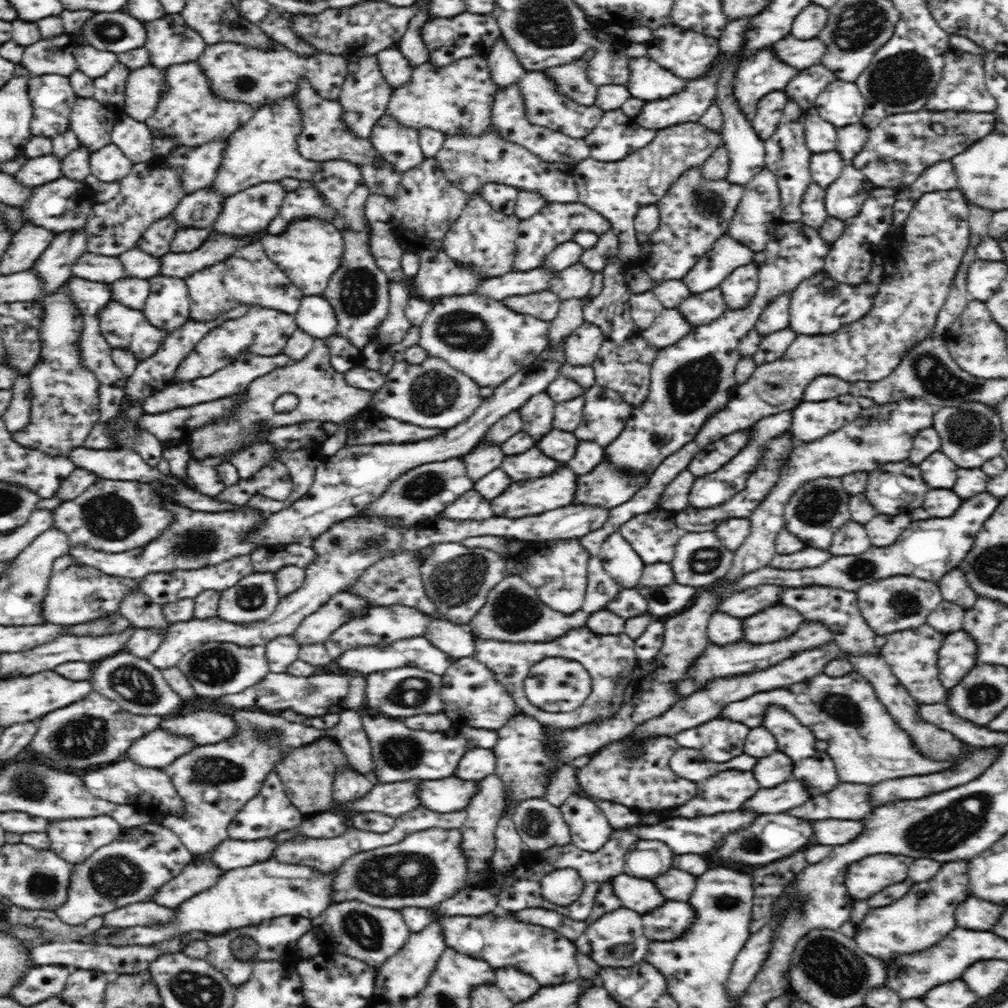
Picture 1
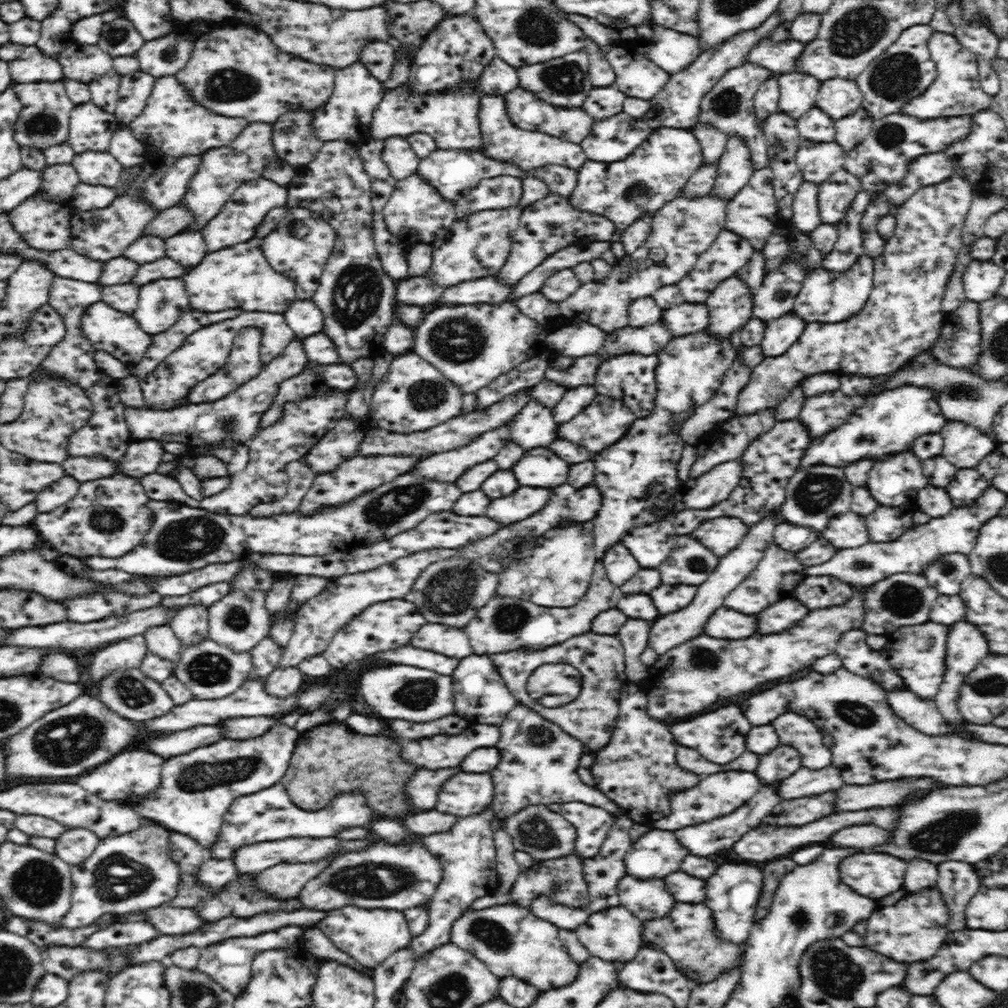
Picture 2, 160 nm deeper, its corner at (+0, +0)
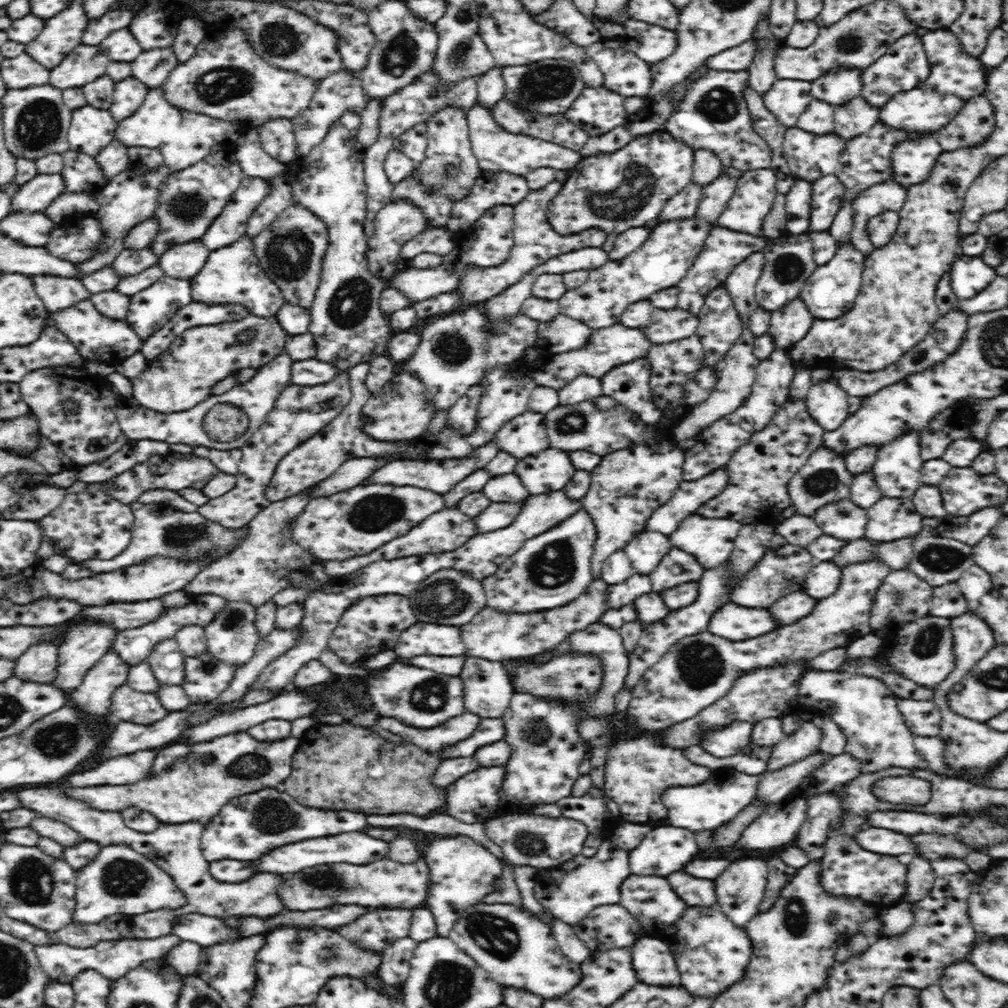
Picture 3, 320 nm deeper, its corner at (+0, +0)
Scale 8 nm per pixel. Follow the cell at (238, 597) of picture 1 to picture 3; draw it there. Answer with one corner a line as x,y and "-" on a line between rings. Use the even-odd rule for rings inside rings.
228,600
226,606
216,614
216,618
205,626
207,638
207,651
219,658
222,662
227,662
232,666
240,668
252,658
256,645
260,640
257,628
255,627
256,606
247,602
236,602

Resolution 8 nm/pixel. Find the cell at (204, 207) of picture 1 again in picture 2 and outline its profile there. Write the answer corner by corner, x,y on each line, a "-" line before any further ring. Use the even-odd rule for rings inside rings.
179,204
160,211
145,227
143,235
168,238
193,225
194,217
185,206

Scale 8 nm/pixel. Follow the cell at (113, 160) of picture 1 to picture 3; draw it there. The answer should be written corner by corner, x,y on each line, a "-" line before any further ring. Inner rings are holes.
70,148
61,155
63,167
60,173
65,192
96,193
109,182
110,178
103,176
95,157

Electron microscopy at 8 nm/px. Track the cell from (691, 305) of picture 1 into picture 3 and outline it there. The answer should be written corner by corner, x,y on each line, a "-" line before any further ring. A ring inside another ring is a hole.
656,309
651,324
643,326
642,331
656,346
688,339
688,336
696,334
699,324
699,316
684,309

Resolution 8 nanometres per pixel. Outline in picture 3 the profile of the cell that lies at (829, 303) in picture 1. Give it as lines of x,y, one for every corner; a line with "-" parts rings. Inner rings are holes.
852,243
837,244
834,258
816,267
806,280
800,298
814,319
835,320
852,310
862,288
863,270
866,255
862,254

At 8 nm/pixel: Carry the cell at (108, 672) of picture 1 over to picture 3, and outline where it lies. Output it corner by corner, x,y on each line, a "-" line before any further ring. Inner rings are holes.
127,683
114,690
110,710
115,720
146,725
154,724
168,714
154,692
138,692

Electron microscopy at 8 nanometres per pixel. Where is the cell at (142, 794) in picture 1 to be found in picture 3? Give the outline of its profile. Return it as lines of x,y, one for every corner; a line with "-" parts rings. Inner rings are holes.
144,749
130,755
116,756
93,767
81,770
66,778
78,788
111,787
110,784
136,784
148,778
148,772
156,760
155,749

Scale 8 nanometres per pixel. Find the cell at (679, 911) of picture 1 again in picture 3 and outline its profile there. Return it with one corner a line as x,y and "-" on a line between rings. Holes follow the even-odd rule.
688,908
684,918
676,920
676,924
664,928
657,936
670,947
681,984
690,994
702,998
716,998
740,981
752,956
753,944
746,929
736,927
719,908

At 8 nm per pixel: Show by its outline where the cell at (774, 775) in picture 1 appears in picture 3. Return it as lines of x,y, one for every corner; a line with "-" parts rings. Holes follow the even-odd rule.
806,721
782,742
772,747
771,756
767,761
766,772
776,772
780,768
791,767
796,761
819,750
822,731
812,721

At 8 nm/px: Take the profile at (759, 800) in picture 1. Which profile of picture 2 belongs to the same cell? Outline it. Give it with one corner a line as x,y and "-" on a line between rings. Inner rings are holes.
833,765
823,771
812,771
801,767
795,774
784,779
778,796
784,800
800,798
800,796
816,796
821,793
835,792
845,786
841,771

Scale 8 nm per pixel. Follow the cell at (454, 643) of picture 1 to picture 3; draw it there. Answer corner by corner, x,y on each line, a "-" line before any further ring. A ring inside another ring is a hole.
416,624
400,636
394,652
402,658
414,658
422,654
434,656
460,656
464,654
464,642
456,626

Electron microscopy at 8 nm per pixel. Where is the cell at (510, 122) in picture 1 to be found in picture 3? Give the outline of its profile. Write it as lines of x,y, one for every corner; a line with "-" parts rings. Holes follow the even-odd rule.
474,104
466,111
468,134
472,152
477,158
482,171
509,172
525,176
527,172
535,168
555,168
555,170
569,171
580,162
580,152
564,148
553,142
546,142
539,138
529,138
525,134
512,134
506,132
492,116
492,108
484,104

